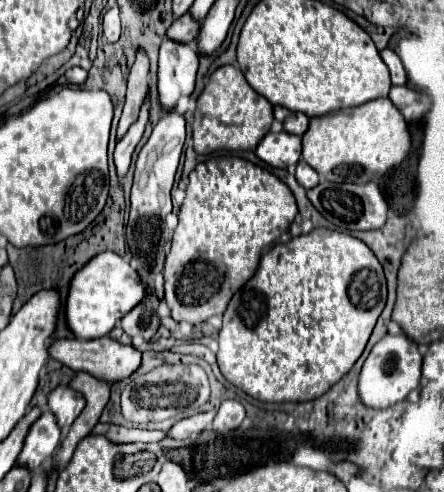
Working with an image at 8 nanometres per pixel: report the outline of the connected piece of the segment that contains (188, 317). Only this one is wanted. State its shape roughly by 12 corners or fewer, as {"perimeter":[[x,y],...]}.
{"perimeter":[[266,168],[190,174],[164,266],[172,318],[224,314],[296,214]]}

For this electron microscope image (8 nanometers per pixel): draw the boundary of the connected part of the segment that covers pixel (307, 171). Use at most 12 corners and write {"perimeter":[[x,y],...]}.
{"perimeter":[[304,160],[296,166],[300,186],[314,188],[320,176]]}

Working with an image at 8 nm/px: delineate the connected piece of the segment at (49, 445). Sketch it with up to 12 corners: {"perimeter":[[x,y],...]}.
{"perimeter":[[52,412],[30,426],[16,466],[38,472],[60,444]]}

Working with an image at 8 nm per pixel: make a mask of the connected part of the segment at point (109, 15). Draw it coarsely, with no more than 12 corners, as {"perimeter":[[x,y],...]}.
{"perimeter":[[118,8],[102,18],[102,34],[108,42],[120,38]]}

